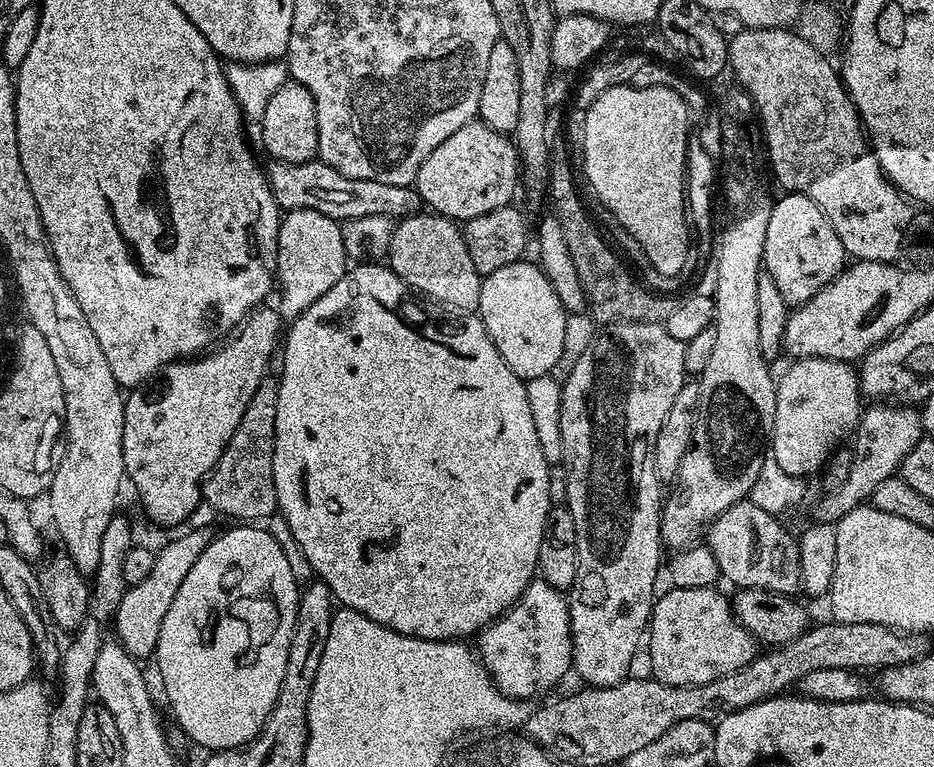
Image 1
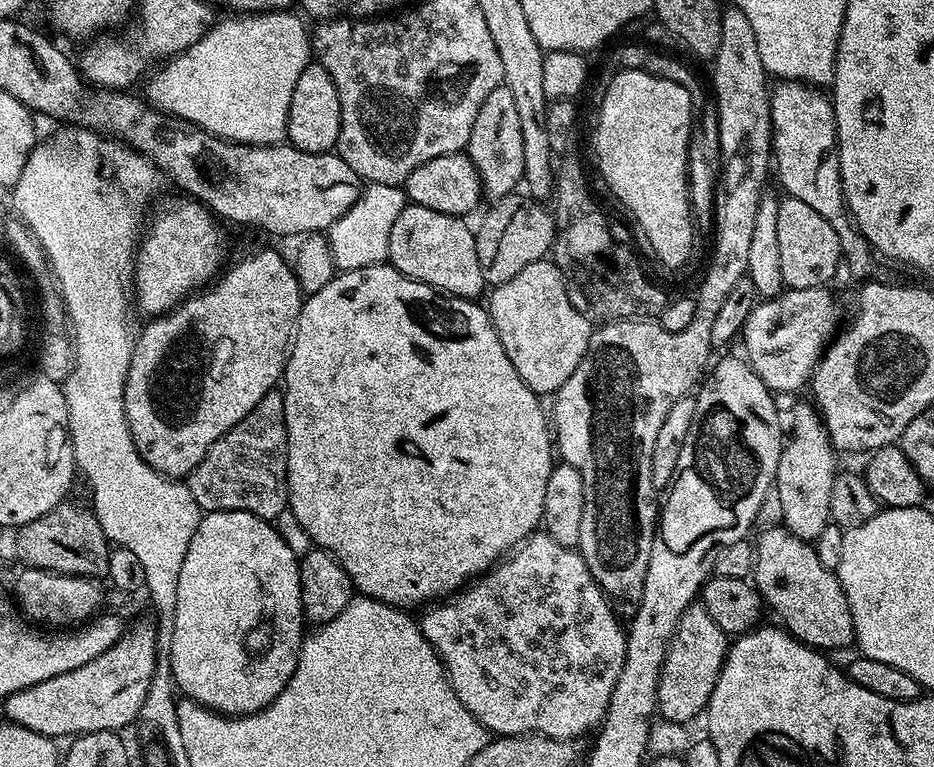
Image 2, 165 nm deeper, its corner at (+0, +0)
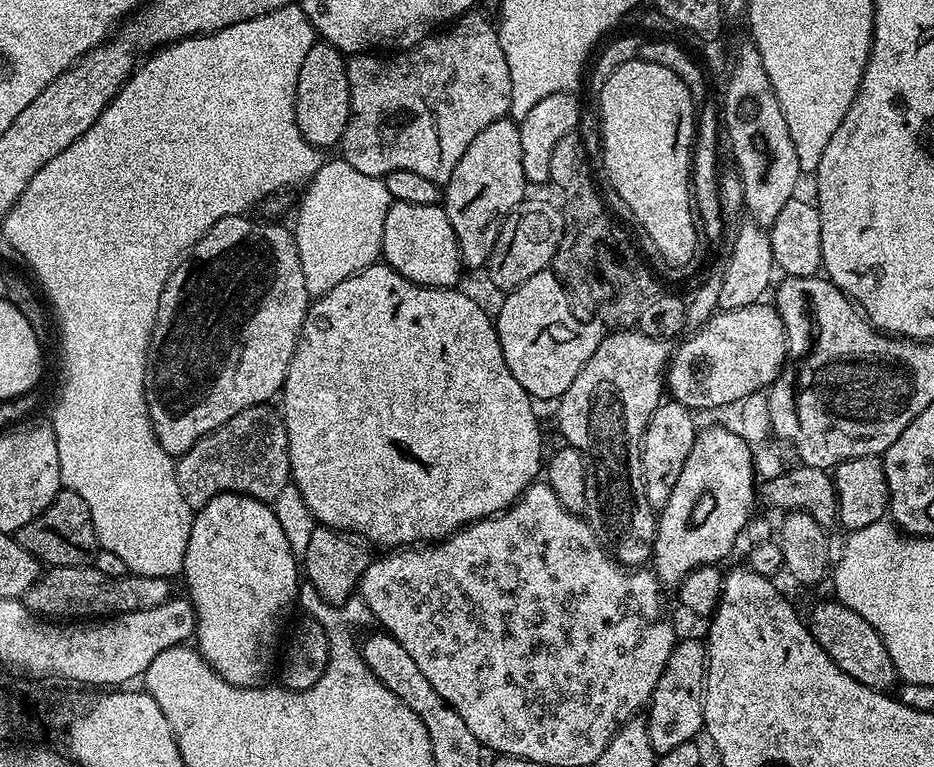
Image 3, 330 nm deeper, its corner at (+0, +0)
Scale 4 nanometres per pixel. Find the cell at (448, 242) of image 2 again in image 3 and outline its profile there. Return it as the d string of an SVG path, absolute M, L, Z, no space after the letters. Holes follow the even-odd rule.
M393 202L386 214L386 226L382 226L380 251L383 263L410 282L427 288L456 288L459 285L462 265L458 238L440 204L410 206L410 202Z

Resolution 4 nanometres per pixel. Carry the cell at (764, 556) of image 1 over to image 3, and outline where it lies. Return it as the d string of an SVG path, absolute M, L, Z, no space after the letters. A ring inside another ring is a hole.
M829 598L814 605L810 627L818 646L822 646L828 657L843 672L850 674L850 678L862 682L862 686L888 690L892 683L897 683L896 667L894 662L890 662L890 654L886 654L886 646L882 646L882 638L878 638L874 626L870 626L866 618L854 614L854 610L850 610L845 604Z

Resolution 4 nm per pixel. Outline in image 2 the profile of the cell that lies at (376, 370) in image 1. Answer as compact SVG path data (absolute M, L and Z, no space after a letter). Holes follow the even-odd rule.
M387 262L371 264L349 272L341 271L333 276L330 282L326 282L326 286L322 286L322 290L311 293L301 303L300 317L296 319L296 327L286 353L282 391L285 400L285 430L288 435L288 508L294 514L294 518L298 518L298 522L302 522L302 530L306 530L306 534L310 534L313 545L329 552L342 566L342 570L346 570L346 574L352 580L353 589L359 595L369 596L384 604L392 604L395 608L413 610L412 608L418 607L419 604L428 606L460 591L473 578L483 576L505 554L511 553L513 549L523 544L541 527L544 518L546 482L554 467L554 439L547 433L546 419L542 416L540 396L532 392L530 386L526 386L526 382L522 382L522 378L518 378L518 370L514 370L514 362L510 362L510 358L506 358L506 350L502 350L502 342L494 330L487 307L480 305L479 308L478 305L476 300L463 300L460 296L445 296L443 292L437 292L435 288L406 278L406 274L402 274Z

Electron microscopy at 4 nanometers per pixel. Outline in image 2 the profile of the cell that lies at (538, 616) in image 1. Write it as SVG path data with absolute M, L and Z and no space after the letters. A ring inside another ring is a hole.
M533 534L519 545L507 558L488 569L483 576L477 576L467 586L458 592L452 593L443 602L436 602L427 609L424 617L419 617L420 633L434 646L434 650L440 656L444 664L444 670L448 681L452 683L452 689L456 697L474 714L474 718L489 733L497 737L502 736L549 736L555 740L576 740L583 732L588 732L597 727L608 713L608 703L614 694L614 686L618 682L618 676L622 674L622 666L626 658L626 632L616 621L612 613L613 605L604 591L596 585L586 562L580 556L576 548L558 546L554 538L547 534Z

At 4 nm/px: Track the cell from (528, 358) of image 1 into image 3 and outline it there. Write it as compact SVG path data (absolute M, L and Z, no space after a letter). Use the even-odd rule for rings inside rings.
M551 270L526 278L522 286L511 289L505 296L508 297L501 302L500 313L495 313L494 323L510 374L514 374L529 396L537 401L559 401L570 382L578 378L582 366L586 366L590 354L594 354L604 339L605 325L592 322L587 328L575 316L573 301Z

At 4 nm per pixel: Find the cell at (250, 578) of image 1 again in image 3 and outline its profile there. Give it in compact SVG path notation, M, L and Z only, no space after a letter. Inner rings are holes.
M223 492L192 517L190 542L186 546L186 558L182 581L188 587L187 599L196 611L195 647L200 657L218 673L223 680L236 688L259 688L265 683L268 671L273 671L278 656L276 635L288 620L292 604L297 603L302 583L298 557L286 543L286 534L278 526L271 503L255 500L240 492Z

